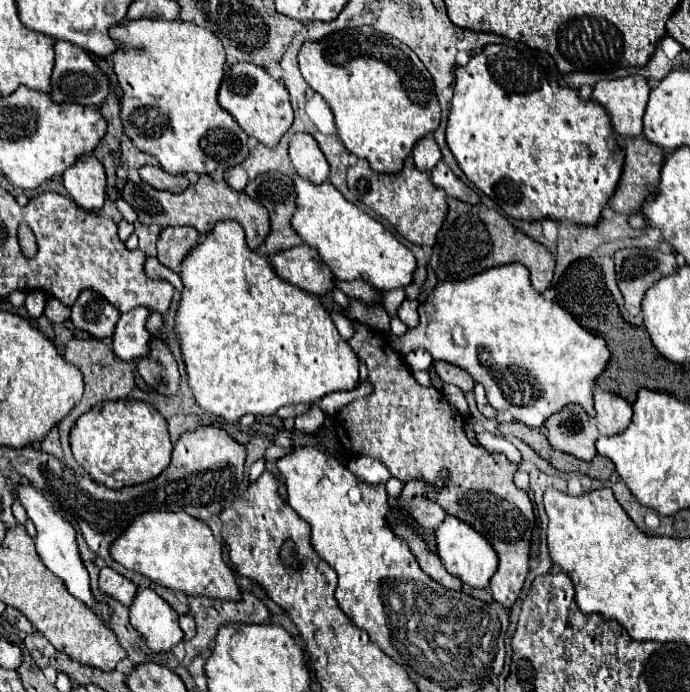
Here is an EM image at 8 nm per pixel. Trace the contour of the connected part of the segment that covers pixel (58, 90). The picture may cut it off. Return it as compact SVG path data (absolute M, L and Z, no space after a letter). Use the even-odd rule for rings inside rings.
M65 40L55 42L55 68L53 68L53 100L55 102L75 102L75 104L89 104L99 106L109 96L111 82L109 76L95 64L89 52L69 44Z

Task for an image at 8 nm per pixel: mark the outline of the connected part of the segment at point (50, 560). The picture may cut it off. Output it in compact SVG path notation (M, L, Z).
M19 486L17 490L17 496L21 500L21 504L25 506L27 510L27 516L33 520L33 524L37 526L37 536L35 536L35 544L37 544L37 552L41 556L41 560L45 562L45 566L65 582L67 590L77 598L81 600L87 608L91 608L93 612L97 614L103 614L103 616L111 616L113 610L109 604L105 602L99 602L93 592L91 592L91 586L89 586L89 572L79 556L79 548L77 548L77 532L73 528L73 524L61 514L61 510L51 504L39 490L35 490L33 486Z

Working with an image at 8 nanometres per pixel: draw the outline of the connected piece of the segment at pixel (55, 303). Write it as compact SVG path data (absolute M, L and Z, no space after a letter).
M49 296L47 308L45 308L45 316L47 316L51 322L65 322L65 320L69 320L69 314L71 314L71 308L69 308L69 306L65 306L65 304L59 302L57 298Z

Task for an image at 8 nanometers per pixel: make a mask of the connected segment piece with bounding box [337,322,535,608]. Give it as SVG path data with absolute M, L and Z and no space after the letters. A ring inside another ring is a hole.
M353 322L353 326L355 336L349 344L367 364L375 390L367 398L353 400L337 414L339 440L351 456L367 454L379 458L391 474L403 482L419 476L427 482L435 482L441 470L447 470L449 486L439 494L437 502L447 514L473 524L473 528L493 544L499 554L499 568L489 588L497 602L511 608L529 572L529 544L535 524L533 504L527 492L519 490L513 482L517 466L501 452L487 452L467 440L461 414L449 406L439 390L423 388L415 382L401 356L389 346L387 334L373 332L361 322Z

